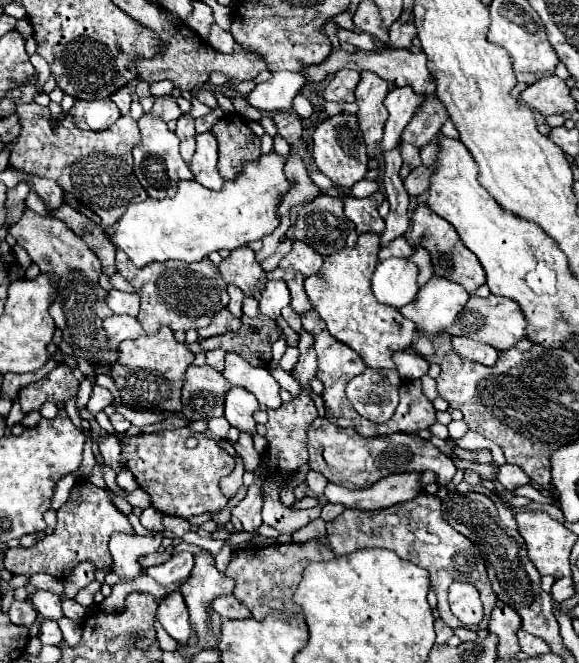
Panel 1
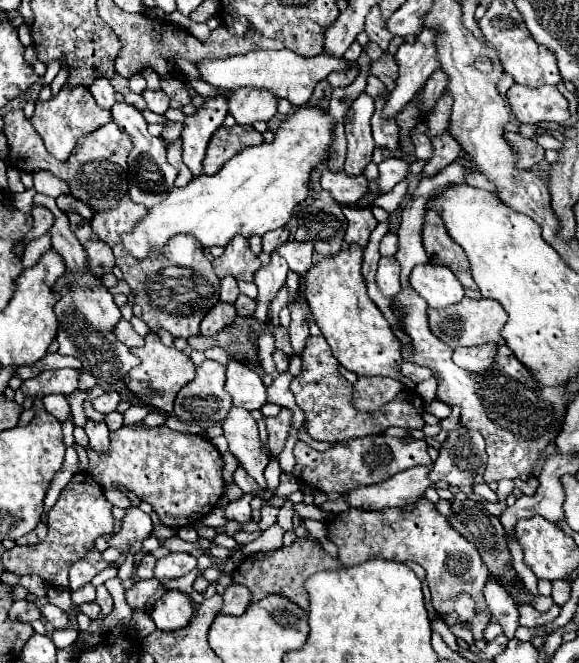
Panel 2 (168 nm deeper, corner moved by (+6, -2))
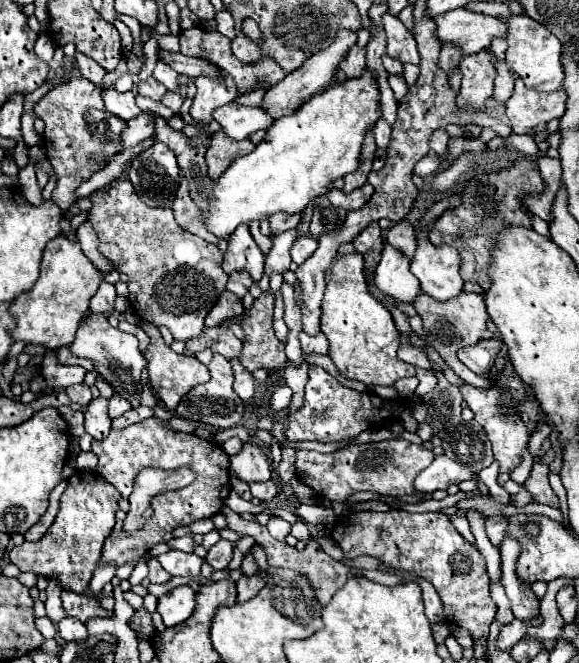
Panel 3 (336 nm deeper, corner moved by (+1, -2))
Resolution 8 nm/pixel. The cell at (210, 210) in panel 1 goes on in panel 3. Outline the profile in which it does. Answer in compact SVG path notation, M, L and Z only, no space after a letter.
M366 67L364 75L346 79L344 83L332 83L328 89L308 99L296 111L296 115L280 117L278 121L274 121L268 127L264 139L256 145L256 149L250 155L236 159L214 185L214 199L210 201L210 211L202 213L206 227L216 237L230 237L240 223L250 223L252 219L258 221L268 219L272 213L278 211L286 211L286 213L304 211L314 197L326 191L330 181L336 181L356 171L364 135L380 119L378 97L380 97L378 81L374 79L374 75L370 75L370 69Z

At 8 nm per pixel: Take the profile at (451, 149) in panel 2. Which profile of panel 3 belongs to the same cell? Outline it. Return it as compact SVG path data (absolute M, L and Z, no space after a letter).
M490 51L466 55L460 63L460 71L464 77L458 93L458 107L470 105L474 111L482 111L492 97L492 83L496 79L494 55Z

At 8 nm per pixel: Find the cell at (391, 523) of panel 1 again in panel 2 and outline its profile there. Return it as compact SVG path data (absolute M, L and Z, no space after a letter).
M425 497L415 503L415 509L385 509L385 511L361 511L347 509L337 513L327 525L327 537L339 549L339 561L345 567L363 563L373 557L393 559L393 561L415 561L427 571L427 583L433 597L433 607L437 615L447 625L459 625L459 619L453 611L453 599L457 593L465 591L481 605L481 621L473 623L475 637L483 637L483 629L489 623L489 615L483 605L483 587L489 579L489 571L481 561L481 555L473 543L461 537L449 523L447 517L441 515L431 501Z

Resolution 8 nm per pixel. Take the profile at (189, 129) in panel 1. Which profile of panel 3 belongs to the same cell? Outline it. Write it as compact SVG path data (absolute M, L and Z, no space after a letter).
M180 177L180 189L176 193L176 201L174 201L174 219L180 223L180 227L184 231L192 231L194 235L202 237L204 241L210 243L218 243L218 237L214 237L214 233L206 231L206 225L202 225L202 219L198 219L200 209L194 205L194 201L188 195L188 183L186 177Z

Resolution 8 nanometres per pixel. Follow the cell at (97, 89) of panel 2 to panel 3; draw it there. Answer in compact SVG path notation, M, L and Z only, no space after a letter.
M76 53L76 65L78 65L78 69L80 69L80 73L88 79L88 81L92 81L94 85L100 85L100 81L102 81L102 77L104 77L104 69L94 61L94 59L90 59L90 57L86 57L86 55L82 55L82 53Z

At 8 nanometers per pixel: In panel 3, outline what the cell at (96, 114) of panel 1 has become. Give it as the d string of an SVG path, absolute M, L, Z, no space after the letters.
M72 77L70 81L56 85L36 103L34 113L46 123L46 157L58 175L56 189L52 191L52 201L66 213L78 201L78 197L74 195L78 185L88 181L94 171L102 169L98 167L98 163L94 163L94 159L90 159L90 155L98 153L112 157L122 149L122 131L126 129L126 121L110 115L110 111L104 109L98 87L94 87L94 83L84 77Z

